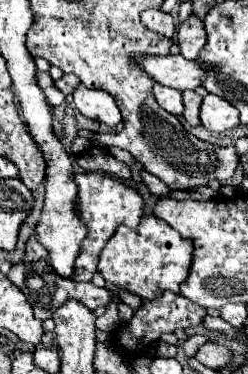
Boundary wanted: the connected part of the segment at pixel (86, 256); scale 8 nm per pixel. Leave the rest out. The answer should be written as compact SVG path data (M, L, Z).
M76 173L74 181L78 185L78 209L80 209L82 221L88 227L88 237L82 241L80 255L76 259L76 277L72 277L72 279L90 281L92 275L96 273L98 255L100 255L102 247L106 245L106 241L114 235L116 227L118 225L136 227L140 223L140 219L144 217L144 199L136 189L124 185L120 179L116 179L108 173Z

